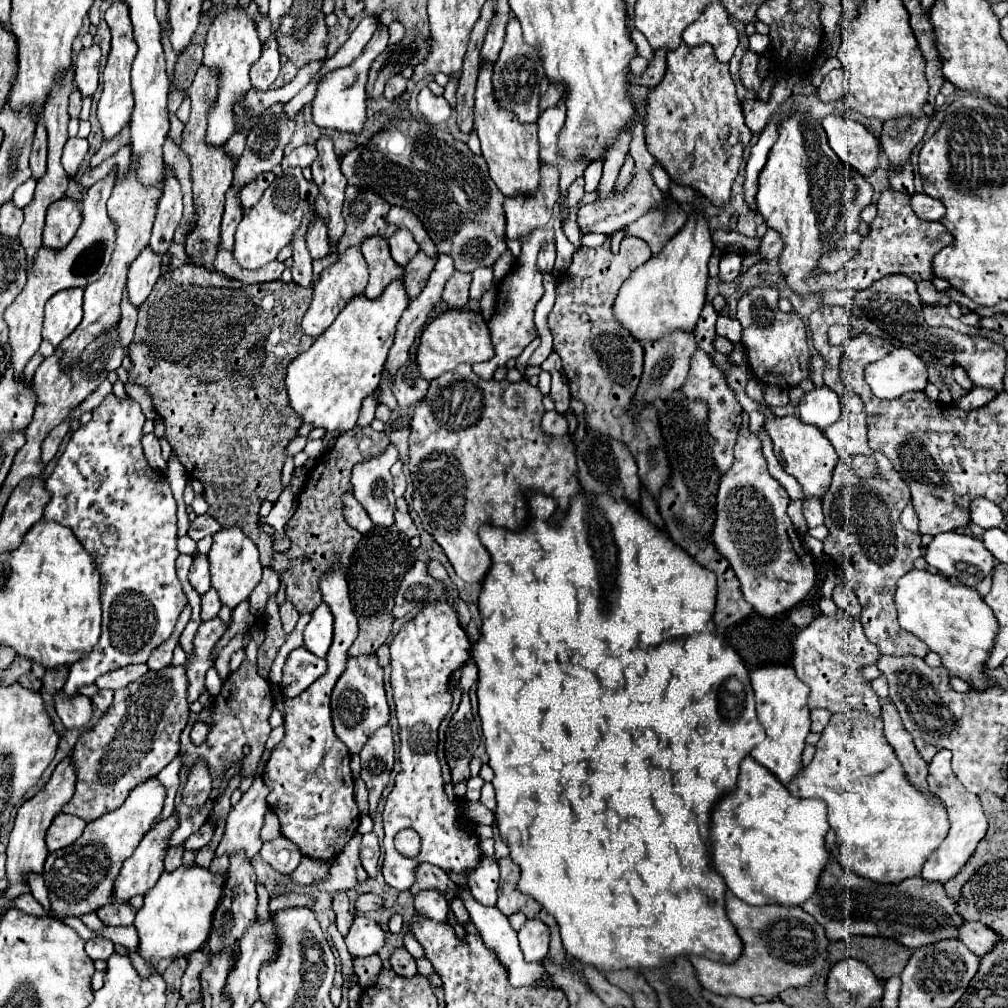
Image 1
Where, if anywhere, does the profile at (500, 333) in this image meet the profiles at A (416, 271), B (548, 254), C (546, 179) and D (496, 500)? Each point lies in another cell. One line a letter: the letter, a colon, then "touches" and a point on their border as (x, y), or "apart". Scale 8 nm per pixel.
A: apart
B: touches (537, 255)
C: touches (532, 231)
D: touches (479, 375)

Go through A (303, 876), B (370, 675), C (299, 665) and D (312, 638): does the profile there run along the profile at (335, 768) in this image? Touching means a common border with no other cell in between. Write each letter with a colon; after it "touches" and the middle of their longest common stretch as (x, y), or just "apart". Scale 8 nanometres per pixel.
A: touches (311, 858)
B: touches (330, 710)
C: touches (312, 682)
D: touches (333, 626)

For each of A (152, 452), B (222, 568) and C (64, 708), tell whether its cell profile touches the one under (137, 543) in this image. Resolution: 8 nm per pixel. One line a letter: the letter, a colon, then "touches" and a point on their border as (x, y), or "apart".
A: touches (147, 459)
B: apart
C: touches (66, 695)

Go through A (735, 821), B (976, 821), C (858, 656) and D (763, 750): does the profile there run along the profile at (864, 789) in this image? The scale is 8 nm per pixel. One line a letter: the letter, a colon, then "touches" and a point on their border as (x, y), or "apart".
A: touches (812, 797)
B: touches (945, 835)
C: touches (857, 709)
D: touches (794, 776)

